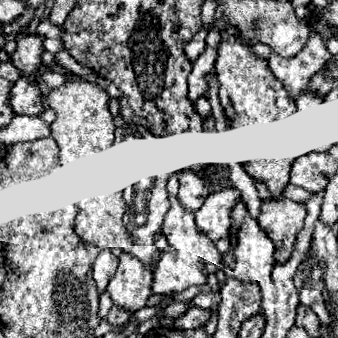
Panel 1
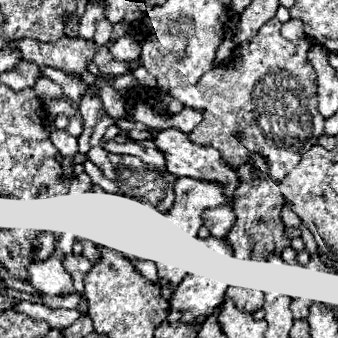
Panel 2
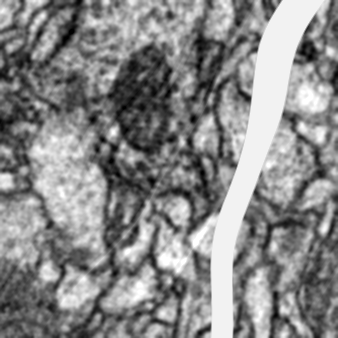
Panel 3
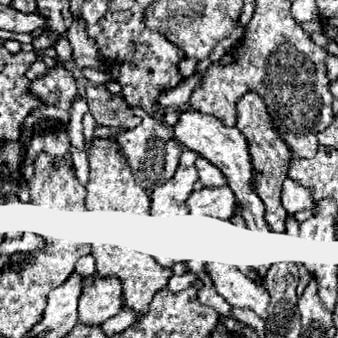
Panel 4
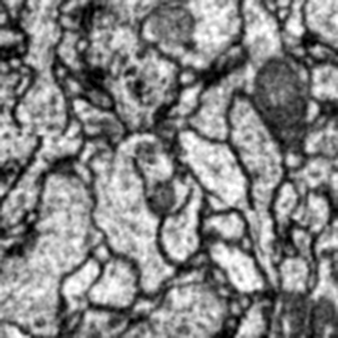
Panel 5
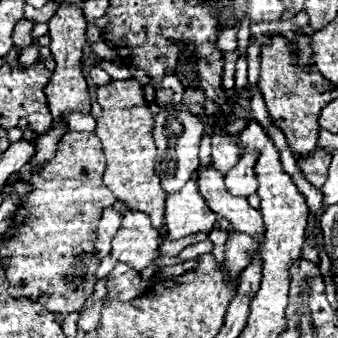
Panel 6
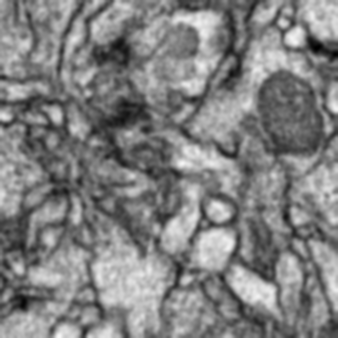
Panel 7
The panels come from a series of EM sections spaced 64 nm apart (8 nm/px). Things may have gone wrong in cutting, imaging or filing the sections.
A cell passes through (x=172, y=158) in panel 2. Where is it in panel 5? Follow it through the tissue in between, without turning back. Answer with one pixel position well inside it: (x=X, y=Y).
(x=216, y=165)

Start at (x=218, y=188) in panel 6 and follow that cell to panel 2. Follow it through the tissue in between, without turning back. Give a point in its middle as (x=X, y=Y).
(x=248, y=336)

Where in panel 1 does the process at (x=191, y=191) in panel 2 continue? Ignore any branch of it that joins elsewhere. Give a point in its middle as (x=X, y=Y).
(x=174, y=272)

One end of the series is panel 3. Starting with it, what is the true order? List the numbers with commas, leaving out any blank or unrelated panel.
3, 1, 6, 5, 4, 7, 2

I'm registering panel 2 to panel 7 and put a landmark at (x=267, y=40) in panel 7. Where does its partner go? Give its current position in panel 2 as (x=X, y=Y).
(x=265, y=32)

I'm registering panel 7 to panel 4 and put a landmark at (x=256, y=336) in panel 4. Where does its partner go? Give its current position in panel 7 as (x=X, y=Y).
(x=269, y=331)

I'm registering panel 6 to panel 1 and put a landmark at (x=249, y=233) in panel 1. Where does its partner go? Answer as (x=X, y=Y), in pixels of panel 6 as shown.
(x=279, y=184)

